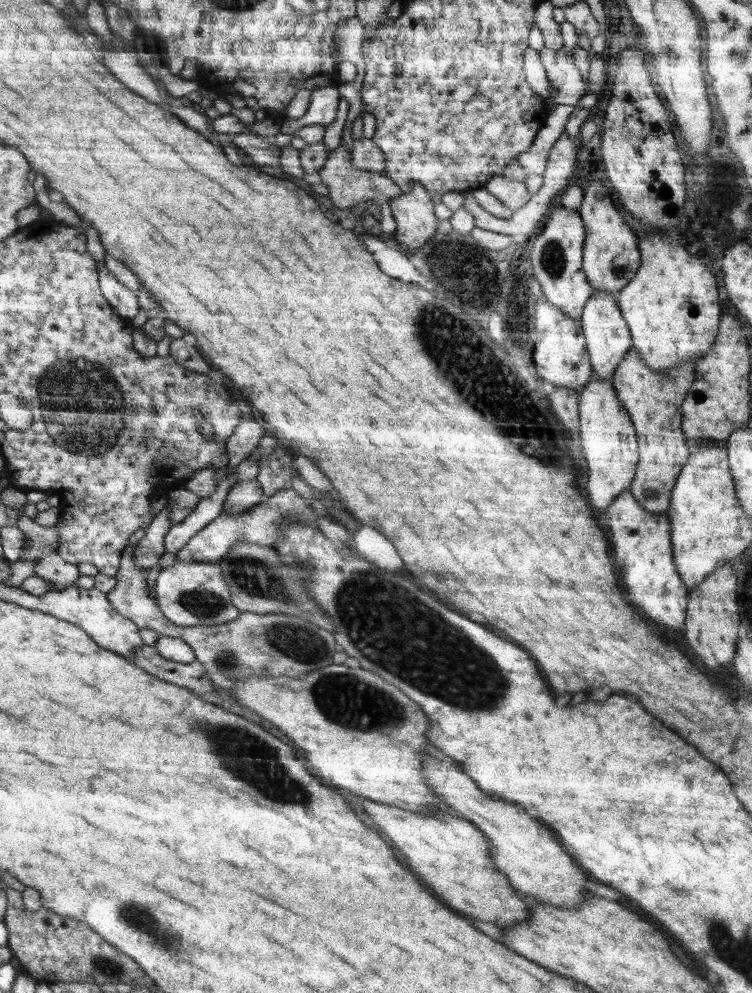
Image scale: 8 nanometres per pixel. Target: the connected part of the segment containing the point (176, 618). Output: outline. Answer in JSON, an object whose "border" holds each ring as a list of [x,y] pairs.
{"border":[[[180,562],[163,568],[157,576],[154,589],[162,614],[182,627],[216,626],[226,624],[241,613],[233,604],[230,589],[216,562]]]}

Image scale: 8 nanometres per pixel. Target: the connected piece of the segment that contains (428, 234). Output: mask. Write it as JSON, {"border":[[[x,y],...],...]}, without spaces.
{"border":[[[419,182],[410,193],[388,202],[394,221],[398,225],[392,236],[407,250],[418,250],[435,235],[439,221],[433,210],[432,194]]]}

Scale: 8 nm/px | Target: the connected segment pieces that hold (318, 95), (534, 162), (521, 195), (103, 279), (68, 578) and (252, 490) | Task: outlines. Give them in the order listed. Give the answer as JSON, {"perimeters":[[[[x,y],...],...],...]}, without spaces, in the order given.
{"perimeters":[[[[337,85],[314,88],[311,91],[311,101],[306,114],[302,118],[298,118],[298,120],[283,120],[281,132],[293,135],[303,126],[310,126],[311,124],[328,126],[336,118],[340,99]]],[[[556,105],[549,115],[545,125],[536,133],[532,144],[515,159],[524,170],[524,174],[543,176],[546,161],[553,144],[564,133],[564,125],[568,122],[575,106]]],[[[503,174],[494,175],[490,178],[486,182],[485,188],[494,197],[497,197],[502,204],[508,206],[512,212],[516,212],[526,205],[532,196],[526,185],[524,186],[524,182],[520,182],[520,179],[506,178]]],[[[98,266],[98,286],[102,290],[102,296],[107,298],[110,306],[118,312],[119,315],[129,316],[130,319],[134,318],[141,306],[137,299],[137,294],[124,286],[106,266]]],[[[56,552],[39,558],[34,570],[36,576],[66,587],[74,587],[81,575],[78,565],[64,561]]],[[[257,479],[234,483],[228,491],[223,504],[223,512],[229,515],[237,515],[246,512],[256,506],[264,498],[262,487]]]]}

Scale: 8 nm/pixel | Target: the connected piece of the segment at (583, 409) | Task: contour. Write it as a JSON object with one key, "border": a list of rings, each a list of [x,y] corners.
{"border":[[[594,377],[579,394],[580,456],[588,462],[588,496],[596,508],[608,508],[612,500],[630,488],[639,461],[636,429],[618,400],[612,381]]]}

